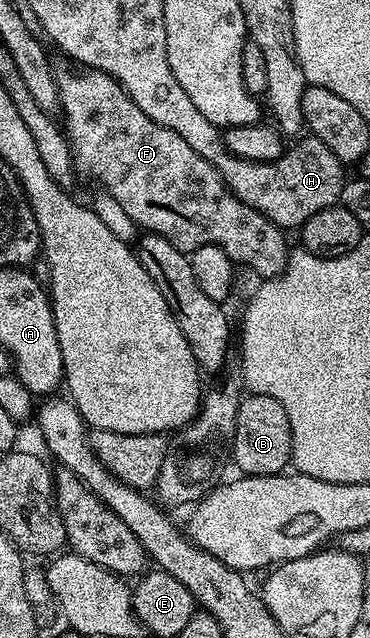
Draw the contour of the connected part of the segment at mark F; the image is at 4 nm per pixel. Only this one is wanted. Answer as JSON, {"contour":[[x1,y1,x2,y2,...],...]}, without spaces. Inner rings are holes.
{"contour":[[77,69,74,75,58,74,56,78,58,97,61,102,59,111,60,114,65,114,63,130,75,156,76,170,80,174,82,171,83,174,90,175,93,179,98,179,101,182,98,184,100,184,104,191,111,193,111,197,115,197,115,201,119,201,119,205,123,205,123,209,127,209,127,217,131,217,131,221,135,221,142,232,163,237,167,241,171,241,171,245,175,245,175,249,186,253,192,253,195,249,199,249,203,245,221,247,223,253,227,253,227,257,231,257,234,265,241,265,243,263,245,266,250,267,255,274,261,275,260,278,262,280,273,279,281,274,281,271,287,265,291,250,290,244,285,244,286,232,282,228,274,225,263,213,251,209,251,205,239,201,239,197,233,195,233,190,225,184,221,174,206,159,199,157,199,153,195,153,195,149,191,149,191,145,187,145,187,141,183,141,183,137,179,137,179,133,175,133,163,125,151,121,151,117,147,117,147,113,143,113,143,109,139,109,139,105,135,105,135,101,131,101,129,94,107,73,92,69]]}

